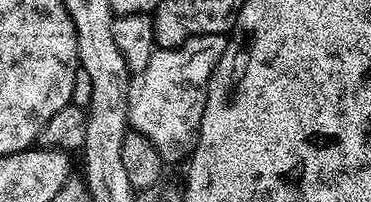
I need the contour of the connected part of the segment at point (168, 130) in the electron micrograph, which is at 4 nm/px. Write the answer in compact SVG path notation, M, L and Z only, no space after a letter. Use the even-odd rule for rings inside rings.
M206 33L200 37L191 37L182 41L176 49L156 48L155 53L145 63L140 73L131 78L131 86L127 92L127 123L134 132L145 135L153 147L163 156L164 162L182 162L195 149L201 127L201 115L205 115L205 99L207 84L221 59L225 55L227 37L222 33Z

